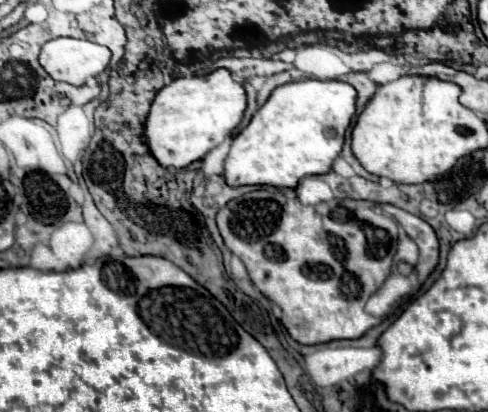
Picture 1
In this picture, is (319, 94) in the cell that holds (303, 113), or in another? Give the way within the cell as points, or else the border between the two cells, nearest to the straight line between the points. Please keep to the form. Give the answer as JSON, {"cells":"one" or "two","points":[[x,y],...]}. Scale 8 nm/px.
{"cells":"one","points":[[306,100]]}

